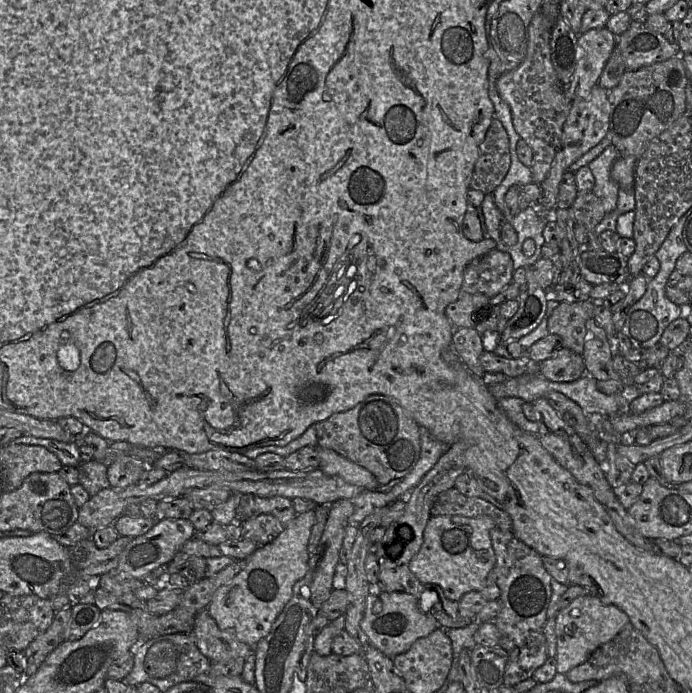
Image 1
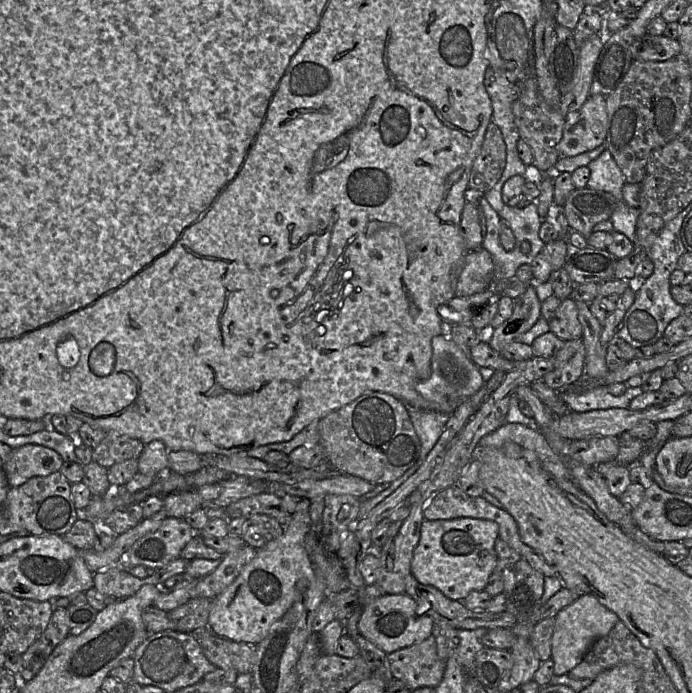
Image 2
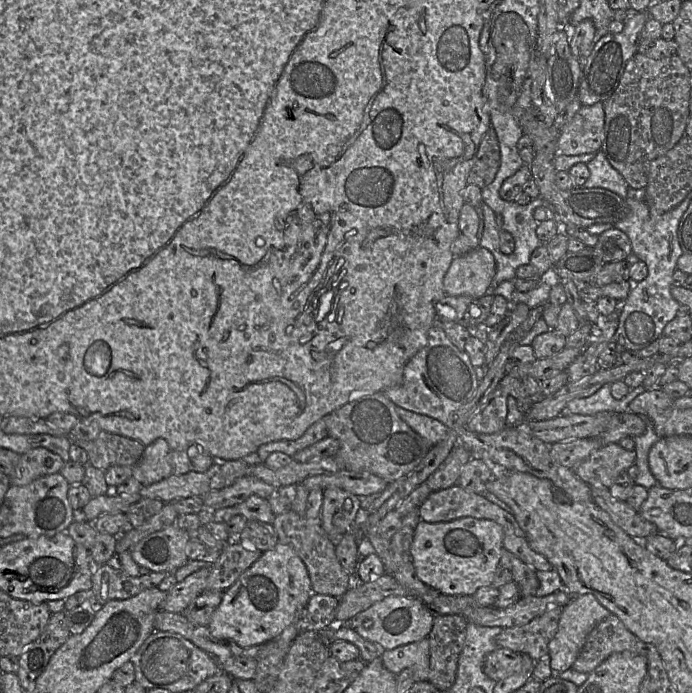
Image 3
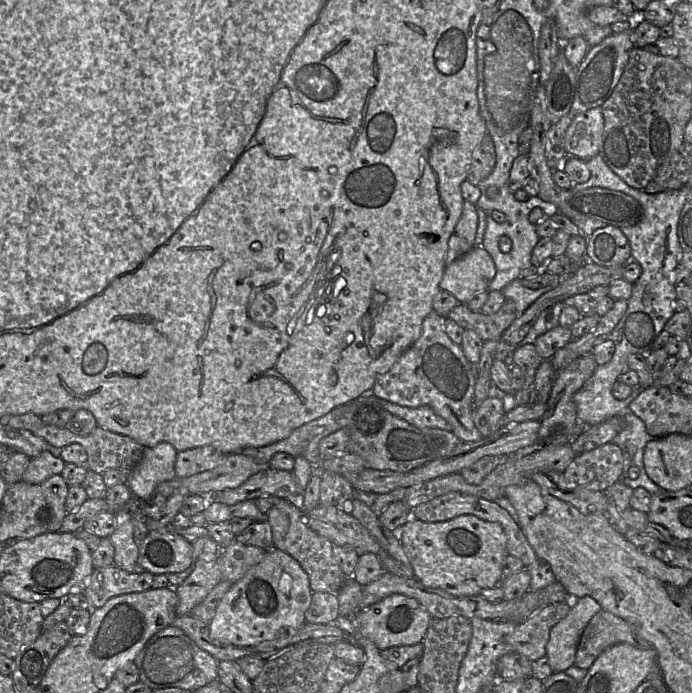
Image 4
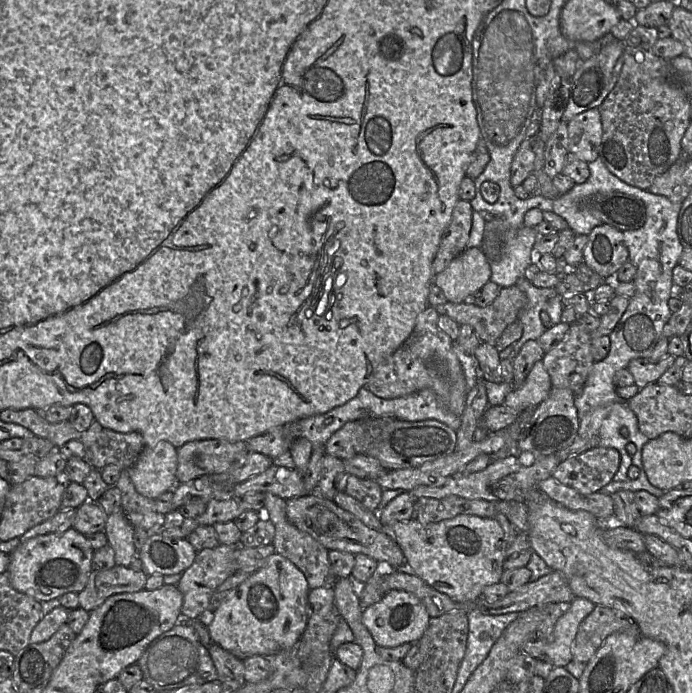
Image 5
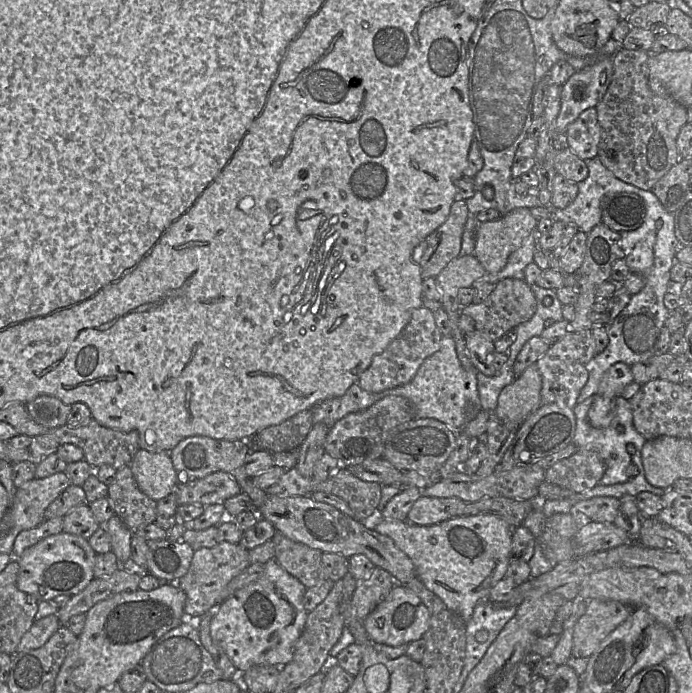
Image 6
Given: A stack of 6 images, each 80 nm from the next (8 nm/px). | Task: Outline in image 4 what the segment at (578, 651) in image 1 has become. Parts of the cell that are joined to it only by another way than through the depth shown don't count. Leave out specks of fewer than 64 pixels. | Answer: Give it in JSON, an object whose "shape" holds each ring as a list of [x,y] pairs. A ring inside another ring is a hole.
{"shape":[[[569,596],[566,603],[571,606],[571,610],[552,628],[546,646],[546,655],[554,673],[564,672],[574,666],[578,643],[585,627],[602,610],[591,596]]]}

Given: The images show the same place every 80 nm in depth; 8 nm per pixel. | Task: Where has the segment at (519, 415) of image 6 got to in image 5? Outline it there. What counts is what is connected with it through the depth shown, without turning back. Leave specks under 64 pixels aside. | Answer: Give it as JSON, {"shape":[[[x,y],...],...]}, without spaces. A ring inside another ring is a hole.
{"shape":[[[538,361],[528,374],[525,383],[507,395],[503,405],[519,412],[533,409],[548,398],[551,390],[551,378],[542,361]]]}

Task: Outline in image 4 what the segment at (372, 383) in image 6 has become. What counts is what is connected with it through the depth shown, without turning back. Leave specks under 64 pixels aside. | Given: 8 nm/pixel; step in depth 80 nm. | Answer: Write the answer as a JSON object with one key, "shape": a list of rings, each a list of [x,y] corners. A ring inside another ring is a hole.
{"shape":[[[434,310],[428,314],[422,322],[420,337],[400,356],[388,372],[377,378],[371,391],[377,398],[401,406],[411,408],[428,406],[451,425],[451,431],[460,441],[479,441],[483,437],[476,429],[472,419],[477,376],[473,374],[473,364],[467,360],[460,345],[455,344],[445,332],[446,318],[438,315]]]}

